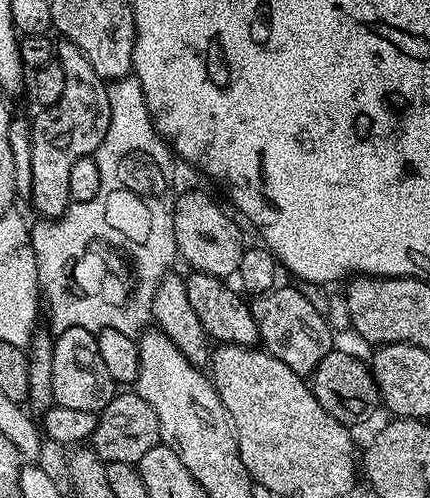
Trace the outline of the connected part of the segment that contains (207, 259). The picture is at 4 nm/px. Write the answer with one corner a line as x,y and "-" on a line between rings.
203,191
176,194
171,212
173,213
173,237
178,254
188,263
191,271
209,273
222,280
238,272
245,250
243,235
239,232
238,225
223,212
222,205
213,196
206,195

